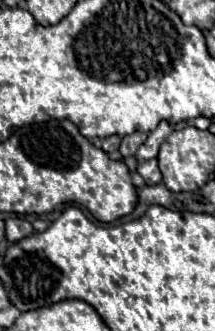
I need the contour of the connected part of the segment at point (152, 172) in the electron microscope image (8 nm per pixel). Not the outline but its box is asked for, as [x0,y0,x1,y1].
[138,158,162,184]

